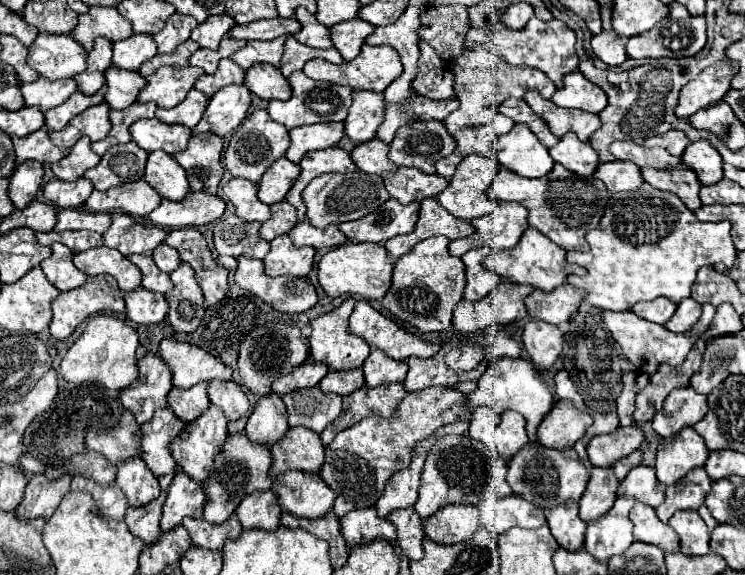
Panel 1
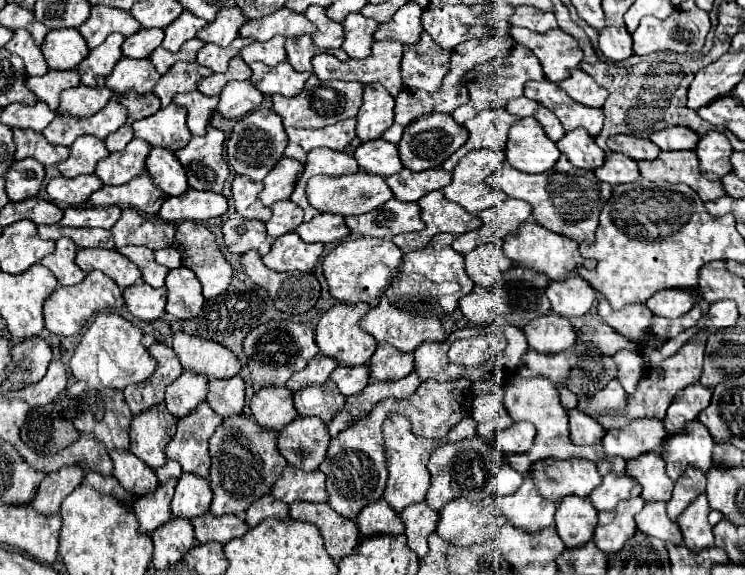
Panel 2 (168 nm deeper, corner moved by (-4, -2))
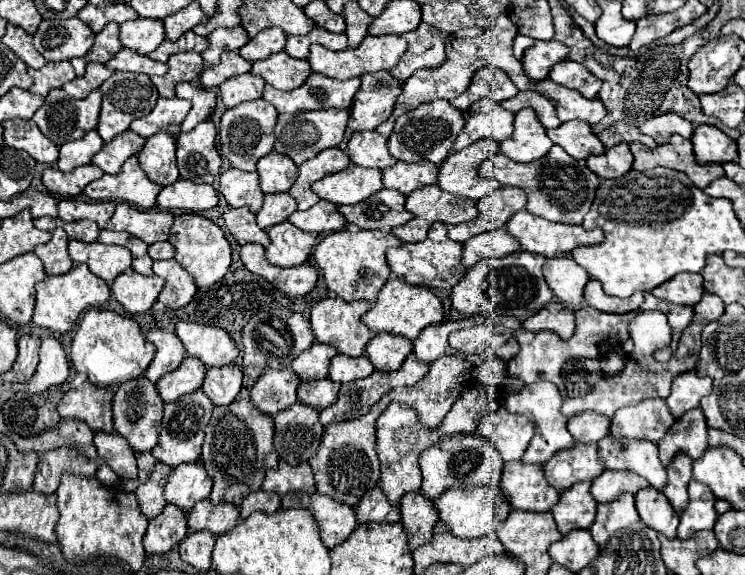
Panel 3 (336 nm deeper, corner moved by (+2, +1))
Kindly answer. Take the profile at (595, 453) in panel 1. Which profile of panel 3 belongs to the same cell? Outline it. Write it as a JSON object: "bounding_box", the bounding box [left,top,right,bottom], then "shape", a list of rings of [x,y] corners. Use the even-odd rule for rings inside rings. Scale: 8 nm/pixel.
{"bounding_box":[610,399,674,443],"shape":[[[646,399],[638,405],[628,405],[616,411],[610,425],[610,435],[620,443],[630,439],[646,439],[658,443],[672,423],[674,417],[670,415],[664,399]]]}

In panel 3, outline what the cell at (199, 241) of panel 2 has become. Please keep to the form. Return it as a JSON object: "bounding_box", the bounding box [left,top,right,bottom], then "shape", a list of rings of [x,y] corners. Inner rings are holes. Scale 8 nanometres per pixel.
{"bounding_box":[168,213,232,289],"shape":[[[194,213],[176,215],[168,241],[176,249],[176,261],[182,265],[182,269],[186,269],[194,277],[194,281],[200,289],[212,287],[226,275],[230,261],[232,261],[230,245],[224,239],[222,229],[218,225],[214,225],[210,219],[206,219],[202,215],[194,215]]]}

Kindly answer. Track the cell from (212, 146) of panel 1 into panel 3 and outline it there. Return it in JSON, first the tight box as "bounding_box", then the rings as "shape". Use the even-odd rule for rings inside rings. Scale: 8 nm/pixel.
{"bounding_box":[176,121,220,183],"shape":[[[212,121],[200,123],[190,133],[182,133],[176,139],[178,171],[182,179],[192,183],[214,183],[220,171],[220,155],[216,151],[216,129]]]}

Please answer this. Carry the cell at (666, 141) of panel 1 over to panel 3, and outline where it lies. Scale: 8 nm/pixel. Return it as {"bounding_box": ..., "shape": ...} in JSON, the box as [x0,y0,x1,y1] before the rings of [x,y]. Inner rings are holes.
{"bounding_box":[640,113,692,145],"shape":[[[666,113],[666,115],[660,115],[660,117],[652,117],[648,119],[646,123],[640,125],[640,131],[648,137],[652,137],[658,145],[664,145],[668,143],[670,135],[680,135],[684,139],[690,139],[692,137],[692,123],[688,123],[686,119],[682,119],[680,115],[674,115],[674,113]]]}

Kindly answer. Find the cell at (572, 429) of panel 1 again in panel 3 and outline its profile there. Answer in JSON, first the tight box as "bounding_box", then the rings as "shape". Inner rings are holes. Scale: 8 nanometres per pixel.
{"bounding_box":[568,411,610,443],"shape":[[[586,411],[568,419],[568,431],[576,441],[596,443],[610,433],[610,419],[600,413]]]}

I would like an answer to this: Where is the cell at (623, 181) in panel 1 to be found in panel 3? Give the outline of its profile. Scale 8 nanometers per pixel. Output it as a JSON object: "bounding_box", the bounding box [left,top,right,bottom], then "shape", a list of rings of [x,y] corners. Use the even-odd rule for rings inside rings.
{"bounding_box":[586,143,632,179],"shape":[[[620,143],[616,147],[606,149],[602,155],[598,157],[588,157],[586,159],[586,167],[596,173],[600,179],[618,179],[624,173],[628,173],[632,169],[632,153],[628,149],[626,143]]]}

